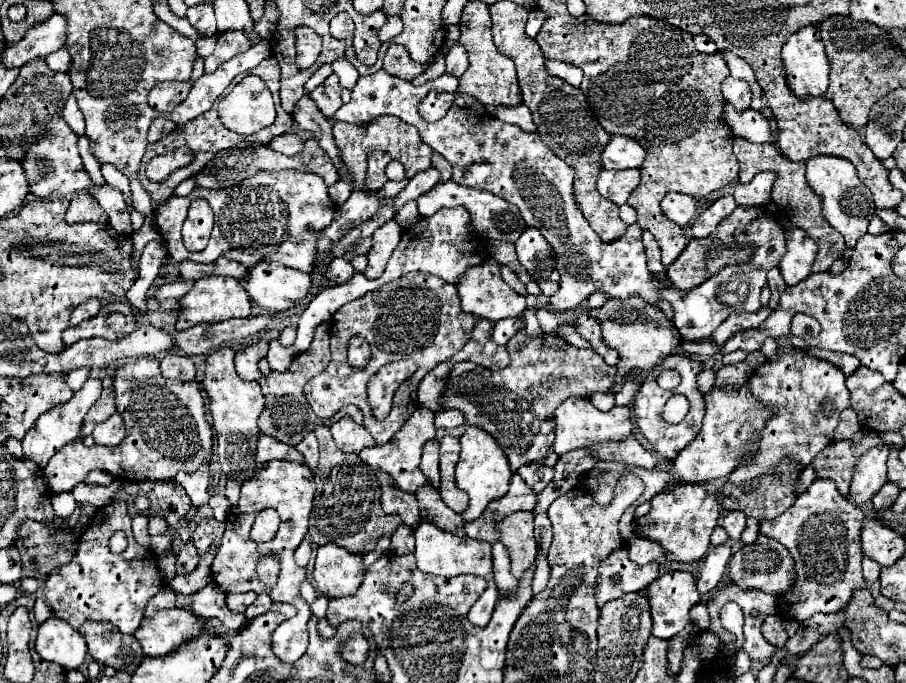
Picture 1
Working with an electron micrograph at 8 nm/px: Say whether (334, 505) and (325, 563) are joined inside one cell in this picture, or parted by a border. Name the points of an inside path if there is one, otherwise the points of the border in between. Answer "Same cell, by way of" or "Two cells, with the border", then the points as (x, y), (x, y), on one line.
Two cells, with the border (314, 548), (333, 542), (334, 544), (337, 544), (338, 546), (345, 548), (348, 552), (351, 552), (352, 554), (363, 556)

